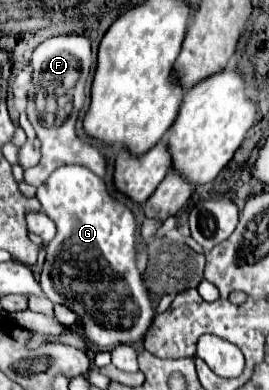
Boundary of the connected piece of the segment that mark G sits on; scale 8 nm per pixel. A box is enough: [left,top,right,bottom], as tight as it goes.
[37,165,155,351]

